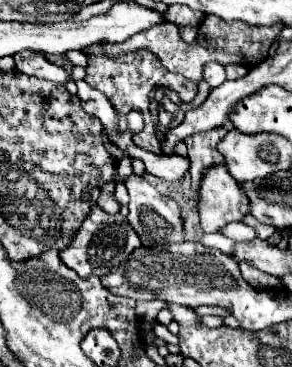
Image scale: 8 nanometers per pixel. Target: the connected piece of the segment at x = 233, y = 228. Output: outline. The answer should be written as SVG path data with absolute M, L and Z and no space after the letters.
M244 222L228 224L228 228L224 228L224 232L222 232L222 234L230 236L230 238L232 238L232 240L236 240L236 242L252 242L252 240L256 240L256 238L258 238L256 228L246 226Z

